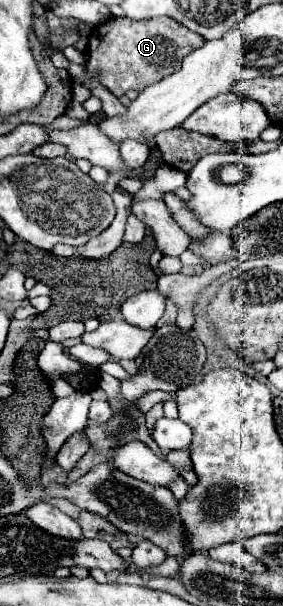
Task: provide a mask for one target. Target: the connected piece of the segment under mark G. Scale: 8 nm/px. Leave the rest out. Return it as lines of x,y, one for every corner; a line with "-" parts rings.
111,18
91,32
85,68
97,72
97,80
115,96
123,96
127,90
143,92
147,86
173,74
173,64
179,64
191,52
191,46
203,44
205,40
199,34
193,34
171,18
151,18
141,22

